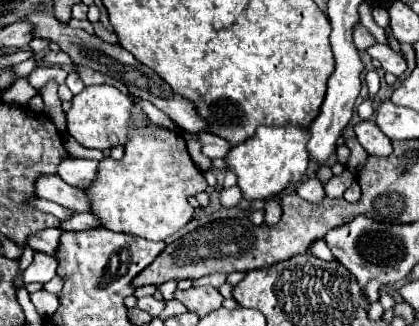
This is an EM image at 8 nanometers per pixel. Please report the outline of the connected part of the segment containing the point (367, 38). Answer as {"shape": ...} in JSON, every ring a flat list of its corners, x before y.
{"shape":[[359,21,359,23,355,25,355,29,353,29,353,41,355,41,355,47,357,47,359,51,365,51,369,45,375,43,373,35,361,25,361,21]]}

